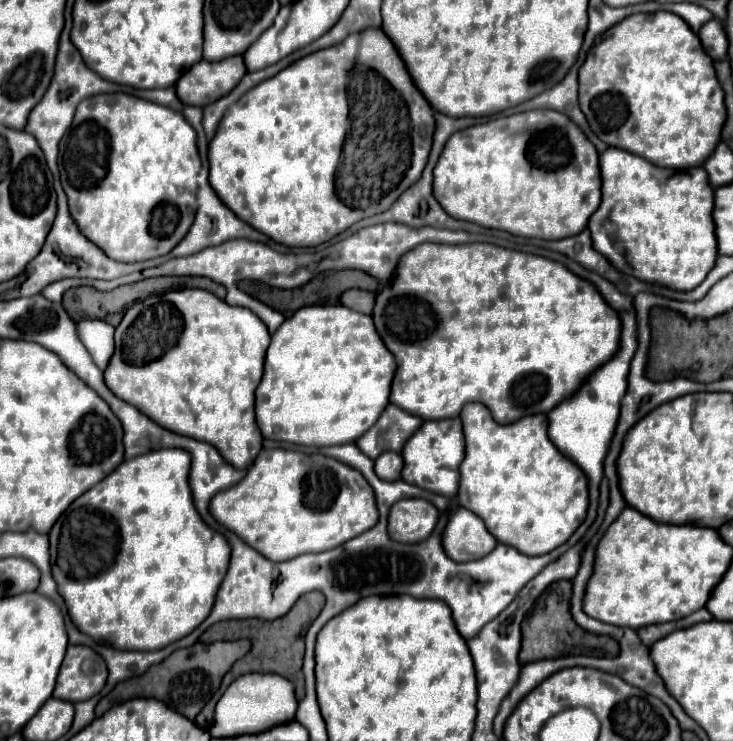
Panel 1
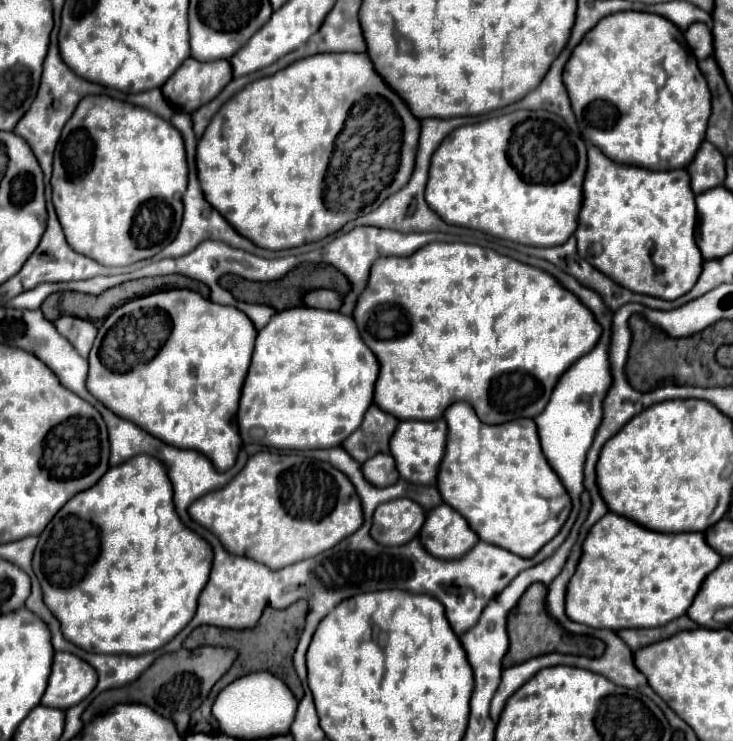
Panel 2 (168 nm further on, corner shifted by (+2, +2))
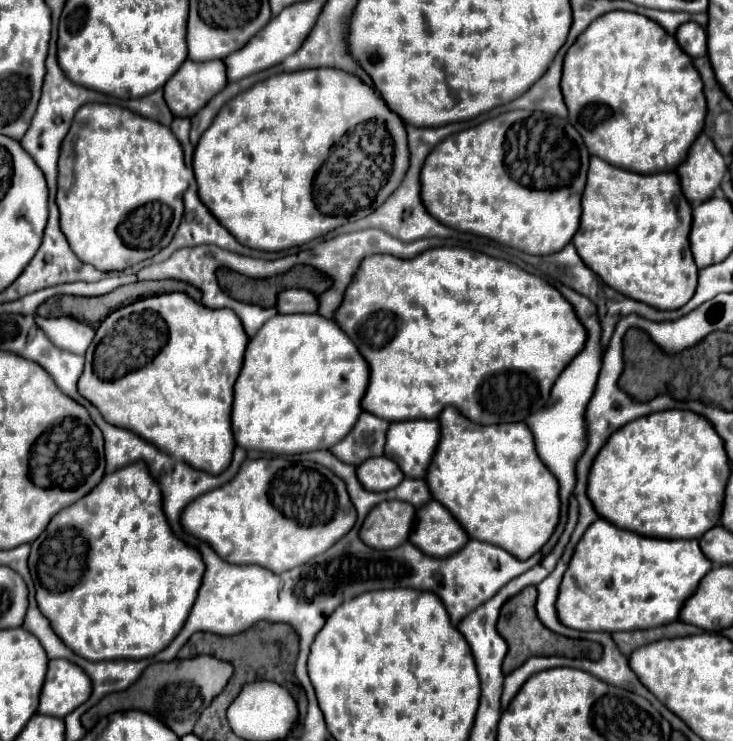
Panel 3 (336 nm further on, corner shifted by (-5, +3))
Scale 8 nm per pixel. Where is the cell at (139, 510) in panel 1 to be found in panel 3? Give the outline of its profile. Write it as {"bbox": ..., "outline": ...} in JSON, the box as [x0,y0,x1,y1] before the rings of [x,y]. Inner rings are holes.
{"bbox":[28,461,204,661],"outline":[[[142,461],[126,465],[126,467],[110,473],[110,475],[106,475],[100,481],[100,485],[96,485],[96,489],[92,489],[92,493],[82,497],[74,505],[62,509],[60,513],[56,513],[52,517],[48,529],[36,541],[32,541],[32,551],[30,551],[30,557],[28,557],[28,569],[30,569],[30,575],[34,579],[38,609],[50,621],[52,631],[62,639],[62,643],[68,649],[72,649],[76,655],[80,655],[88,661],[148,659],[152,655],[160,653],[160,649],[168,647],[172,643],[172,637],[176,637],[176,633],[180,633],[180,629],[184,627],[184,621],[188,619],[188,613],[192,609],[192,601],[196,599],[196,589],[200,589],[200,577],[204,575],[204,563],[200,561],[200,553],[196,553],[196,549],[188,547],[186,543],[182,543],[180,539],[176,539],[172,535],[172,531],[168,527],[168,521],[164,517],[164,511],[162,511],[160,487],[152,479],[152,475],[148,473],[148,467]]]}

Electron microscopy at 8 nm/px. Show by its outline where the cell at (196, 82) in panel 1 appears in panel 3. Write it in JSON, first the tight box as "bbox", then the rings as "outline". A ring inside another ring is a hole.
{"bbox":[164,59,226,117],"outline":[[[186,59],[164,85],[164,99],[174,117],[192,117],[226,83],[226,69],[220,59],[202,63]]]}

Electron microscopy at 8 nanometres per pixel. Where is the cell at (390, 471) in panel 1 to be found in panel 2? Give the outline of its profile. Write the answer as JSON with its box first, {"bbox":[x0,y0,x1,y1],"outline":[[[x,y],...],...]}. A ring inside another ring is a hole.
{"bbox":[363,454,399,486],"outline":[[[377,454],[369,458],[369,462],[363,464],[363,474],[375,486],[391,486],[399,480],[399,472],[391,454]]]}

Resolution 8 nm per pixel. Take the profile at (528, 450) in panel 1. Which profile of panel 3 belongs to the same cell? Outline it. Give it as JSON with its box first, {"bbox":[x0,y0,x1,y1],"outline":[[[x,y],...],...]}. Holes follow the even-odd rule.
{"bbox":[426,407,560,559],"outline":[[[452,407],[438,415],[438,423],[440,441],[426,473],[432,499],[454,515],[470,539],[500,545],[520,559],[532,557],[558,523],[560,499],[558,481],[536,455],[526,423],[482,427],[460,417]]]}

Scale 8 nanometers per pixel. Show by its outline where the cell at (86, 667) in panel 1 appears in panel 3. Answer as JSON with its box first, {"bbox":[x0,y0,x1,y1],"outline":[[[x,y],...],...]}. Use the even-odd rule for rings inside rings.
{"bbox":[38,661,92,719],"outline":[[[48,661],[46,679],[40,693],[38,713],[64,719],[72,709],[90,697],[92,683],[84,677],[82,669],[76,669],[70,661]]]}

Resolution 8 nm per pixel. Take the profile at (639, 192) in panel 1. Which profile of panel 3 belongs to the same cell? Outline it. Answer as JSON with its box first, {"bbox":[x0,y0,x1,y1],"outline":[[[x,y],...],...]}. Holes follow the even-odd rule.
{"bbox":[572,157,698,311],"outline":[[[590,157],[588,181],[582,193],[580,227],[572,237],[572,243],[580,259],[596,275],[600,275],[602,281],[608,283],[608,287],[612,287],[614,291],[664,311],[672,311],[688,303],[692,293],[696,291],[696,275],[698,275],[688,243],[690,223],[692,223],[692,207],[682,195],[676,173],[640,175],[614,167],[602,161],[600,157]]]}

